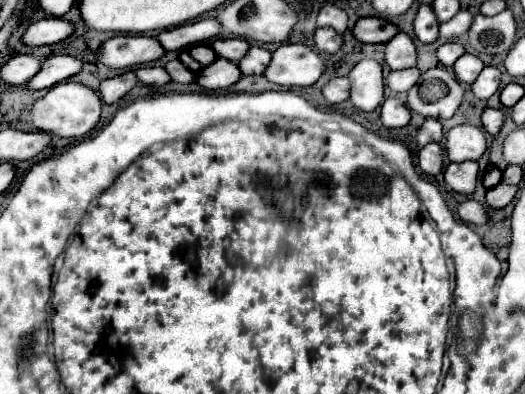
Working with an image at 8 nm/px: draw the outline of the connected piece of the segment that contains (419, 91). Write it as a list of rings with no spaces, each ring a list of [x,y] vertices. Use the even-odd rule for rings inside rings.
[[[432,68],[408,90],[406,106],[418,114],[456,114],[462,104],[464,90],[454,74],[444,68]]]

